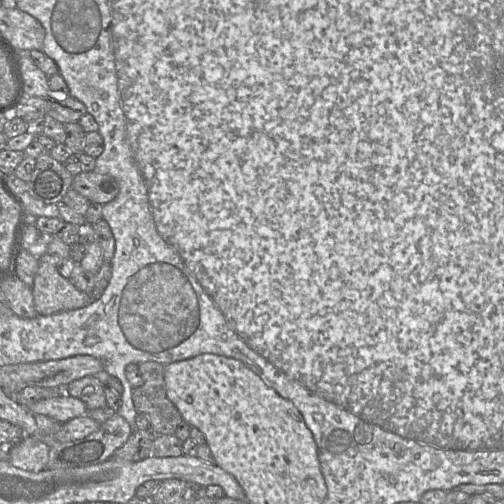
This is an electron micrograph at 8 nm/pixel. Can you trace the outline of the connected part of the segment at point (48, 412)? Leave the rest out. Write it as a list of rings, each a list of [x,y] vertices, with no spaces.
[[[70,395],[44,398],[27,407],[34,413],[45,415],[60,423],[65,423],[75,417],[88,415],[86,404]]]

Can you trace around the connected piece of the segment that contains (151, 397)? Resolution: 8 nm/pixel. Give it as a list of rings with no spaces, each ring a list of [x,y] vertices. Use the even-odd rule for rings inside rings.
[[[154,361],[141,362],[137,365],[143,378],[143,385],[132,390],[136,411],[147,417],[155,435],[174,434],[183,419],[166,394],[165,366]]]

